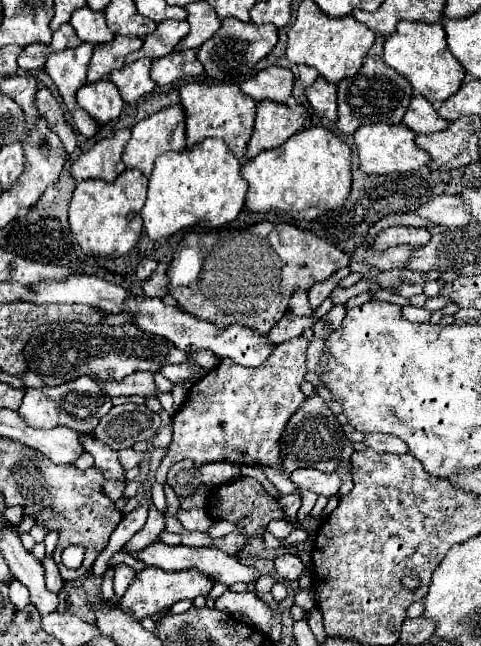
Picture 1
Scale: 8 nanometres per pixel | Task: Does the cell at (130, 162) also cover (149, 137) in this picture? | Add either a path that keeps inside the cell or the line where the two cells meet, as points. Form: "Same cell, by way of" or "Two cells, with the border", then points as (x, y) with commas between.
Same cell, by way of (145, 147)

